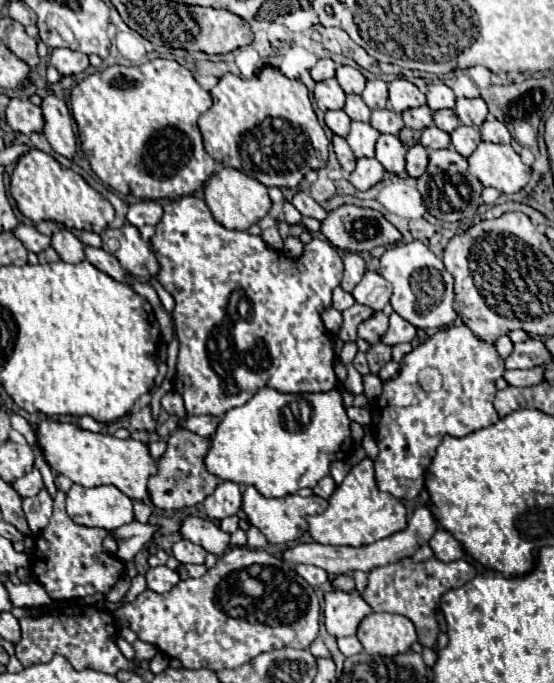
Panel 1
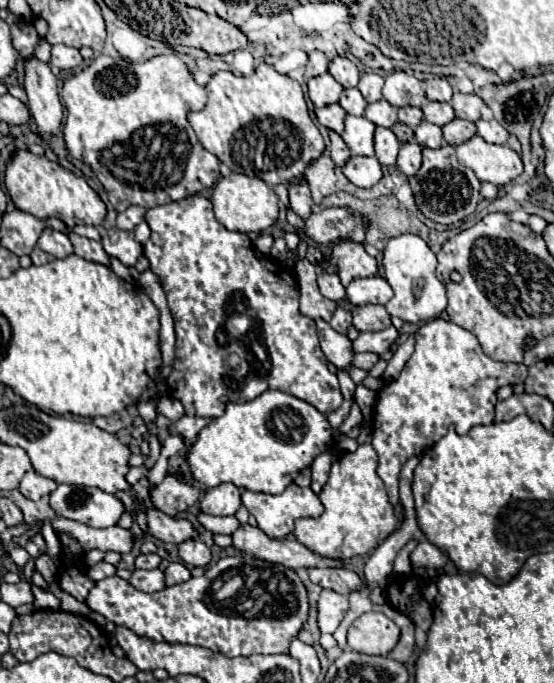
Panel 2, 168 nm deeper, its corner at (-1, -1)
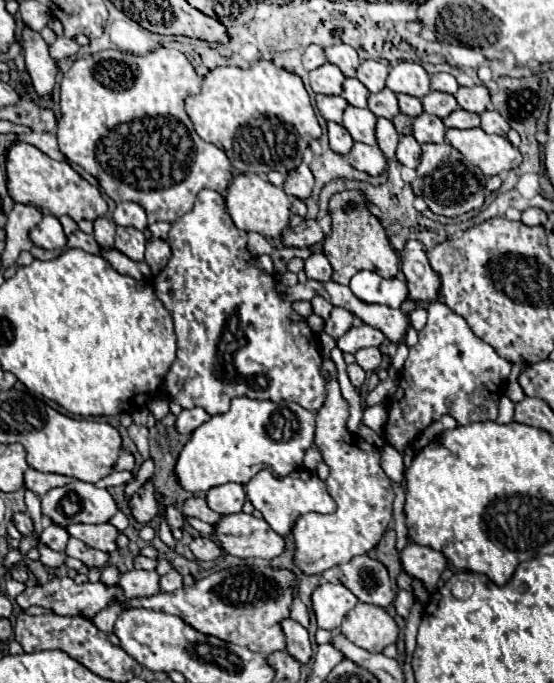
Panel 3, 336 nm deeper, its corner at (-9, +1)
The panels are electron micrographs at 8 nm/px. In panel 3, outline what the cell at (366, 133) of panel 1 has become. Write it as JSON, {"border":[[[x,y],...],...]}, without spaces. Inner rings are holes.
{"border":[[[348,105],[342,125],[348,129],[354,141],[366,143],[372,147],[376,145],[376,131],[374,131],[376,117],[374,113],[370,113],[370,109],[358,109],[358,107]]]}

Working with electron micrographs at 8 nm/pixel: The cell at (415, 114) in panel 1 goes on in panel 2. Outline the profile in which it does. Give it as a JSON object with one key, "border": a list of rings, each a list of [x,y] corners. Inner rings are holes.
{"border":[[[400,107],[398,109],[398,121],[406,123],[408,127],[416,127],[424,119],[420,107]]]}

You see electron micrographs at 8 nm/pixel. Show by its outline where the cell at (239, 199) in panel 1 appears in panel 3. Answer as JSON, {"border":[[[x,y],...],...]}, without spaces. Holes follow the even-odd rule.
{"border":[[[256,173],[236,175],[226,195],[226,209],[234,221],[234,225],[242,231],[256,231],[264,237],[280,237],[282,229],[288,225],[292,201],[284,193],[284,189],[272,185],[270,181],[258,177]]]}

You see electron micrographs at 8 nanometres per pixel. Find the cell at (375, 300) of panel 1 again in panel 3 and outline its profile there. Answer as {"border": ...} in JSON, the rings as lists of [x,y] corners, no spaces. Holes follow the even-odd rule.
{"border":[[[358,271],[350,281],[352,293],[364,303],[380,303],[398,309],[406,295],[406,283],[400,279],[384,279],[374,271]]]}

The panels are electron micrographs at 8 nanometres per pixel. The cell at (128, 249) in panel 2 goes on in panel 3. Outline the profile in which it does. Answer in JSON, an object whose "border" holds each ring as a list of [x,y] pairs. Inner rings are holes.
{"border":[[[118,227],[114,247],[130,259],[142,261],[144,249],[146,249],[146,237],[142,231],[138,231],[134,227]]]}

